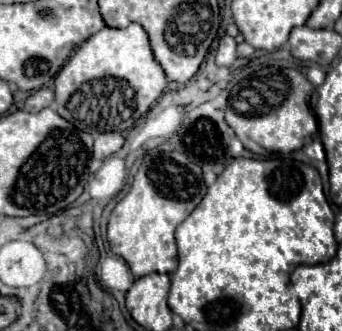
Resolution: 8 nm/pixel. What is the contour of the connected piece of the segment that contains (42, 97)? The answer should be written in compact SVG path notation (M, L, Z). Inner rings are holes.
M42 88L38 92L34 92L30 98L26 98L26 106L24 110L28 112L40 112L46 106L54 104L54 92L50 88Z

